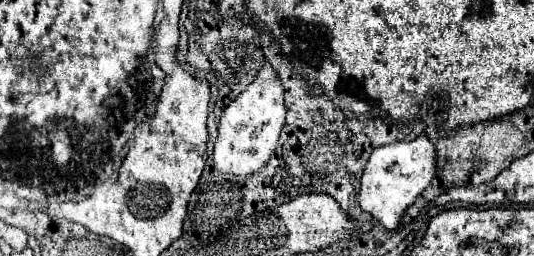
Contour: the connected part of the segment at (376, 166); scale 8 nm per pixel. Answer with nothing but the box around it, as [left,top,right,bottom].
[358,135,436,231]

